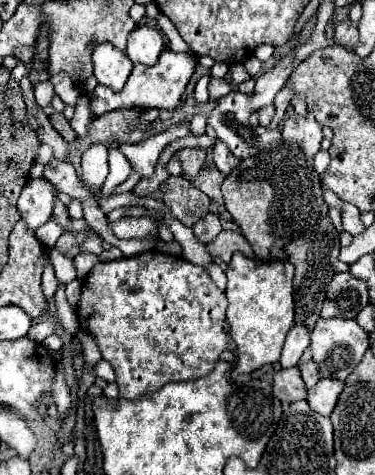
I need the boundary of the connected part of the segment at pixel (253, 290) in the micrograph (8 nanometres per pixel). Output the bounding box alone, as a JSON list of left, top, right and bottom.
[226,253,294,379]

